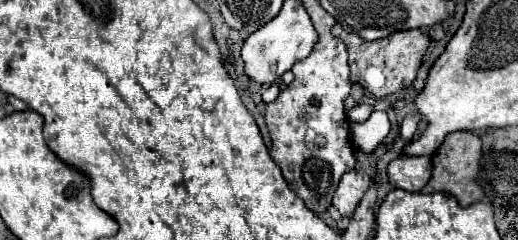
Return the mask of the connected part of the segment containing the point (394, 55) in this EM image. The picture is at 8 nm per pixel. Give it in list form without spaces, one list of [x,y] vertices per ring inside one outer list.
[[[337,22],[332,28],[332,34],[335,37],[344,39],[344,43],[348,47],[350,81],[362,85],[374,97],[384,97],[384,95],[398,93],[398,91],[406,89],[414,81],[416,71],[422,63],[422,57],[426,55],[426,49],[430,47],[428,33],[424,33],[420,29],[396,31],[396,33],[388,35],[386,39],[366,41],[366,39],[354,35],[354,33],[344,33],[342,25]]]

